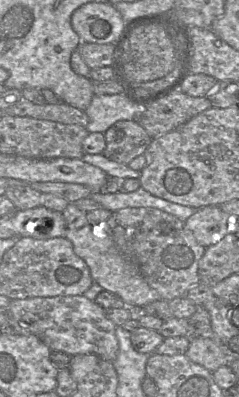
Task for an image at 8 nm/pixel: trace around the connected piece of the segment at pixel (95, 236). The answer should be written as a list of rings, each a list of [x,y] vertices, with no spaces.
[[[106,221],[87,224],[80,229],[67,229],[65,237],[72,242],[75,253],[88,265],[93,281],[104,290],[120,296],[126,306],[144,307],[148,303],[162,299],[160,294],[146,282],[138,265],[116,248],[109,235]]]

